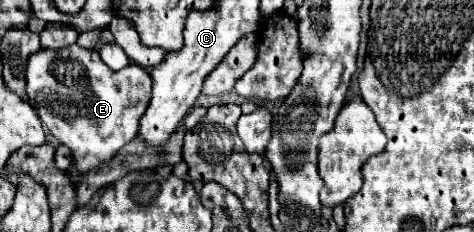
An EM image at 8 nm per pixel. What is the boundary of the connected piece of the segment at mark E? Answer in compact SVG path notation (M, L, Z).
M78 44L60 50L40 50L28 60L28 100L58 138L72 152L72 164L66 176L74 186L92 170L106 166L116 152L138 132L138 122L152 96L152 76L138 64L112 72L96 50L84 50Z

